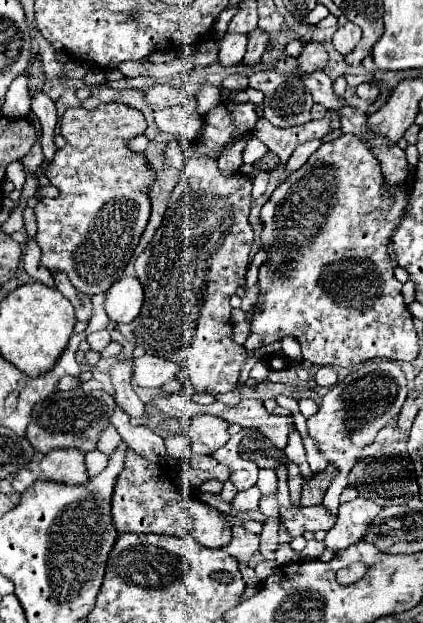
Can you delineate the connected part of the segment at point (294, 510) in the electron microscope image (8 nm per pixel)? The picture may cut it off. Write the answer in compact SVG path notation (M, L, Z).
M283 465L277 467L277 479L279 479L279 491L277 491L279 519L291 537L299 537L307 531L315 533L319 529L329 531L335 525L335 517L331 517L323 505L297 507L291 501L289 487L287 487L287 467L283 467Z

